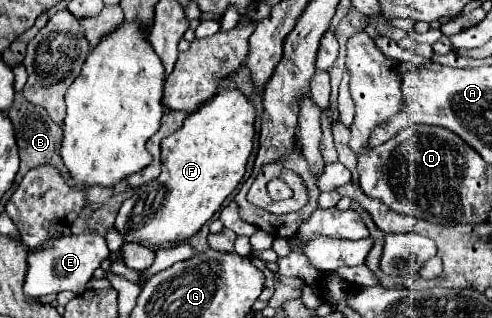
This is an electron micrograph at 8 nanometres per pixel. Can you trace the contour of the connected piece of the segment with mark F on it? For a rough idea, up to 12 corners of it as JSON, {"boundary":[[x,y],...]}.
{"boundary":[[237,87],[161,141],[125,241],[195,235],[243,179],[257,109]]}

